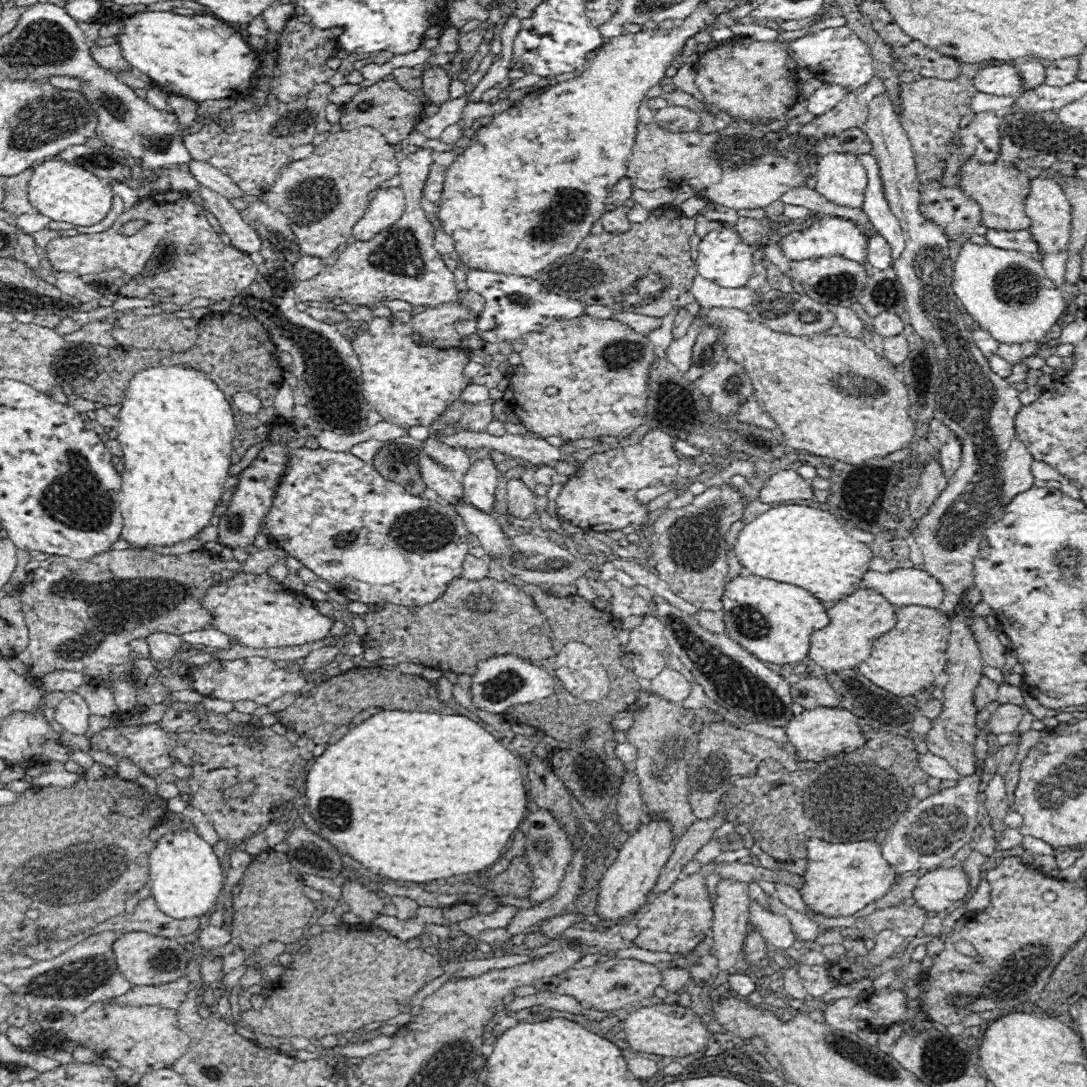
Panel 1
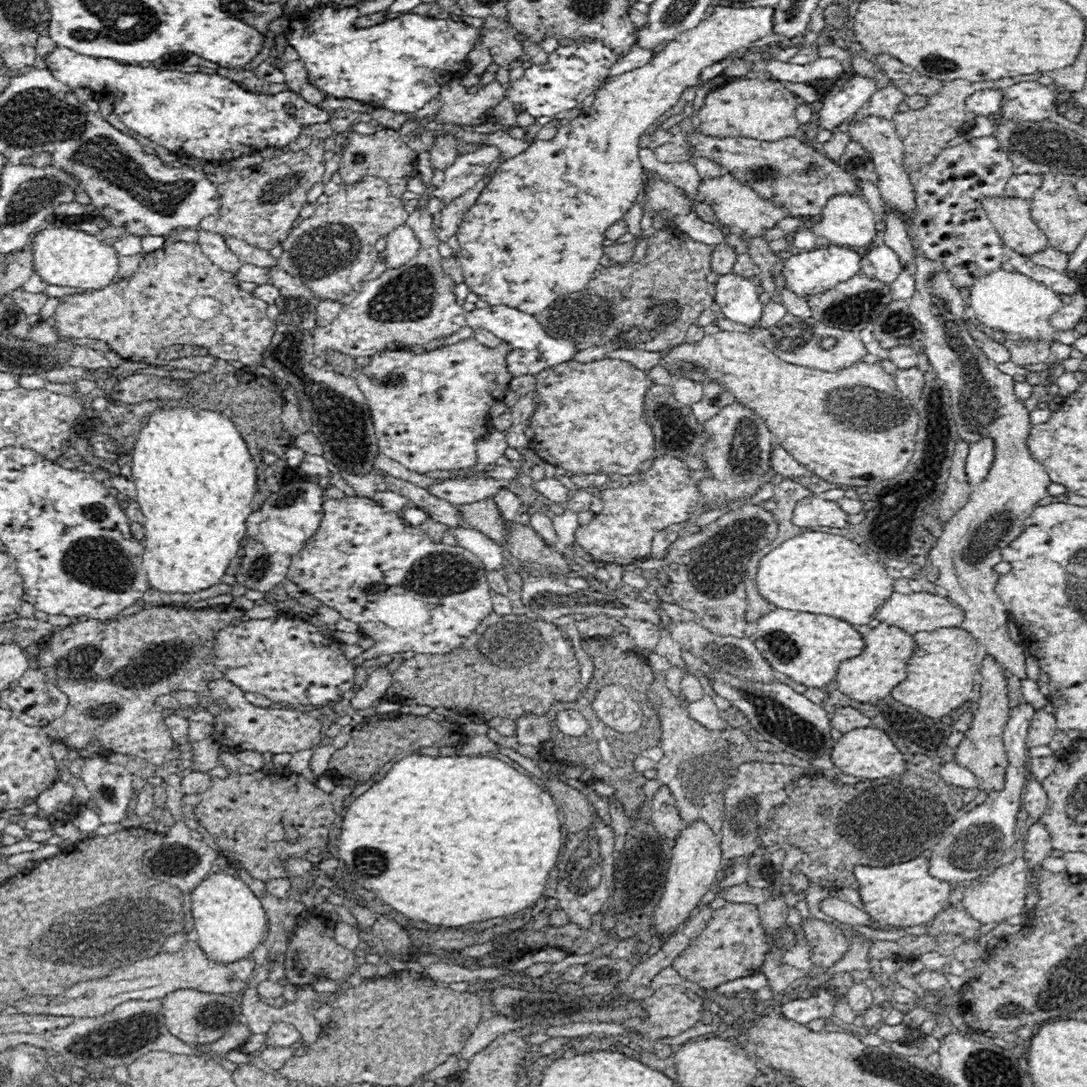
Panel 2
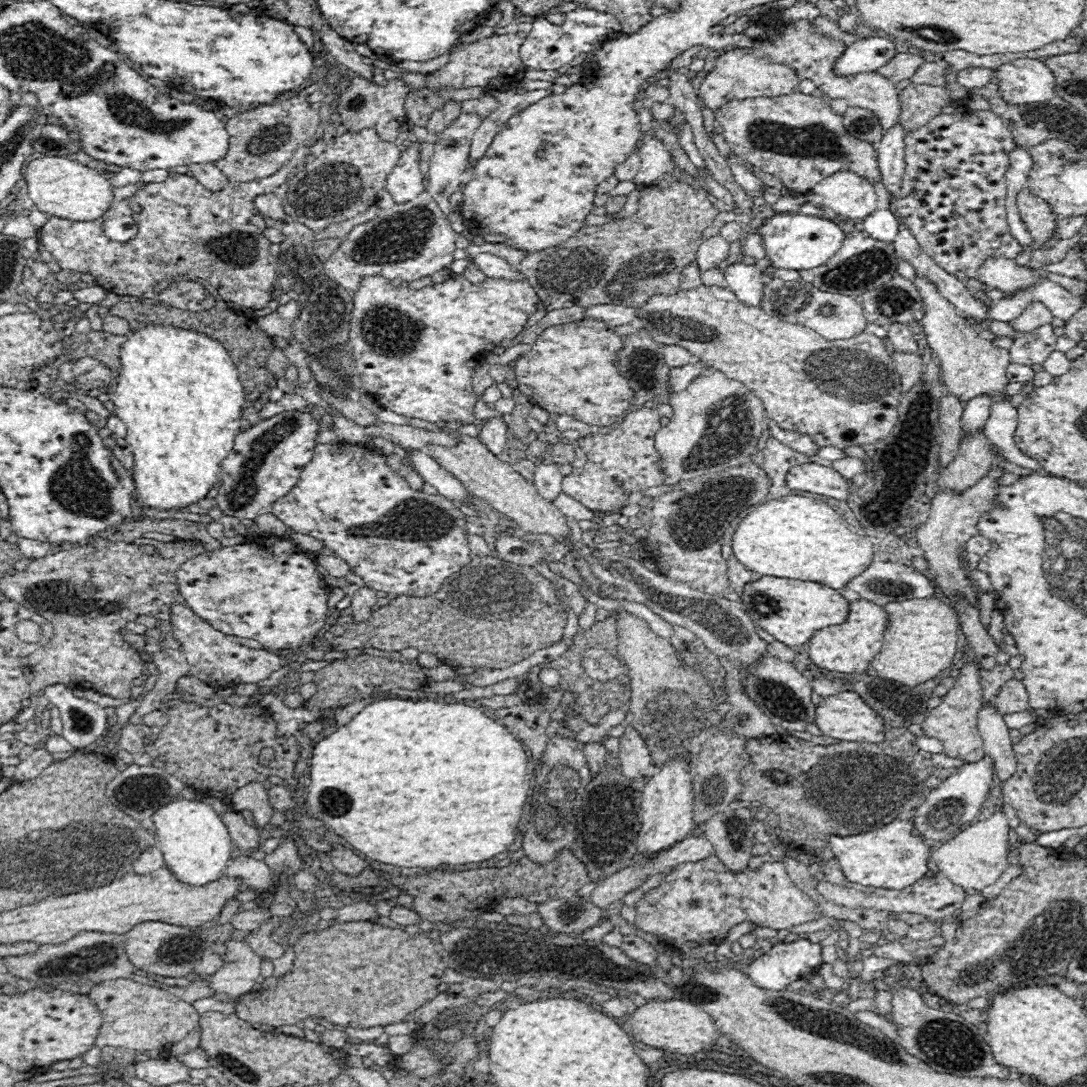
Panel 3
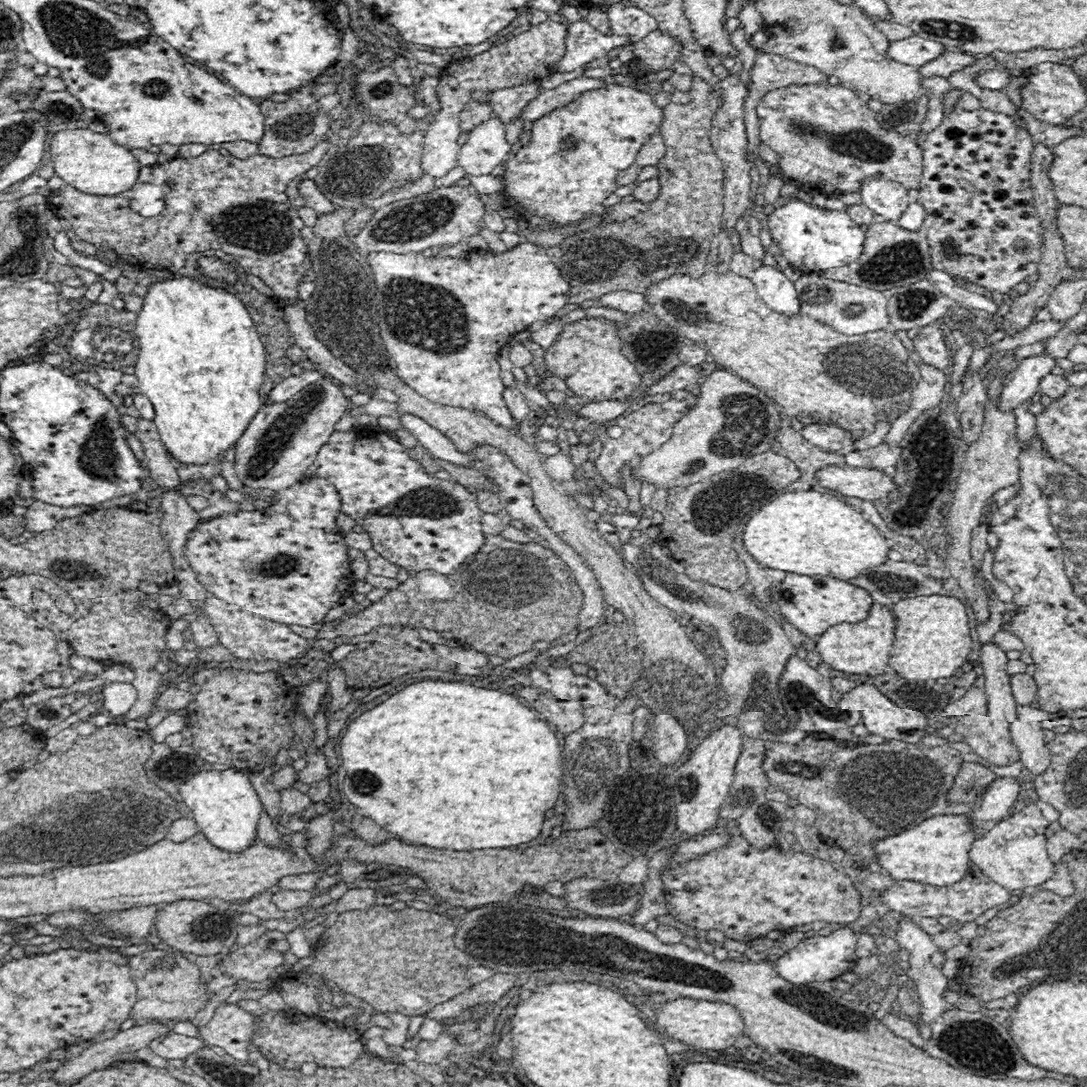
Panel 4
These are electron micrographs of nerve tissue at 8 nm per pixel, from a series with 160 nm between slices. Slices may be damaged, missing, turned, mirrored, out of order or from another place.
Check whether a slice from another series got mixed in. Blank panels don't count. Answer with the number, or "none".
none

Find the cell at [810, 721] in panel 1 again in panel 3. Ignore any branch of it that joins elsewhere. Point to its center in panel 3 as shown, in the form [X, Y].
[845, 716]

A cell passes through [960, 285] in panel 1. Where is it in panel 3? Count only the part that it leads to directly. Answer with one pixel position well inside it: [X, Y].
[997, 273]

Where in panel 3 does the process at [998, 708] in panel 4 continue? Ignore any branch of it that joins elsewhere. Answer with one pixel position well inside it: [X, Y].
[998, 744]

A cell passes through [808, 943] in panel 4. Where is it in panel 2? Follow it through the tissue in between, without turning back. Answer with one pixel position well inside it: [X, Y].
[821, 1005]

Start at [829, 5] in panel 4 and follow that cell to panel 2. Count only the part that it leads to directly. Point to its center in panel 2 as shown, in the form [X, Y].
[878, 135]

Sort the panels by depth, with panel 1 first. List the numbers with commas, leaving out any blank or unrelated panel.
1, 2, 3, 4

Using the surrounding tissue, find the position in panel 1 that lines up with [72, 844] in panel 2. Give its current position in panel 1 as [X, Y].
[38, 776]

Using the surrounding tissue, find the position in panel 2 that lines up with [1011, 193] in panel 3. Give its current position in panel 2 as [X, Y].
[1015, 214]

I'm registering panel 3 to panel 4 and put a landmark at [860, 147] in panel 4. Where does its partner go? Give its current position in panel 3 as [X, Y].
[833, 147]

